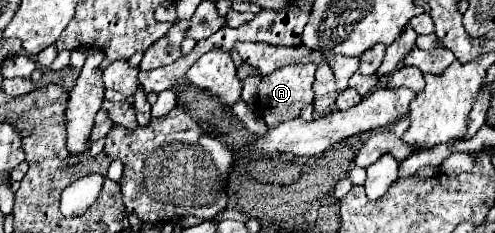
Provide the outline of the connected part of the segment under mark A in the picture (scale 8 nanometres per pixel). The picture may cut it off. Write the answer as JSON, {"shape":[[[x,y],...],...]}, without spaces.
{"shape":[[[286,65],[276,73],[262,75],[258,85],[258,109],[268,127],[278,127],[288,119],[300,117],[304,105],[312,103],[312,81],[314,81],[316,67],[314,65]]]}

